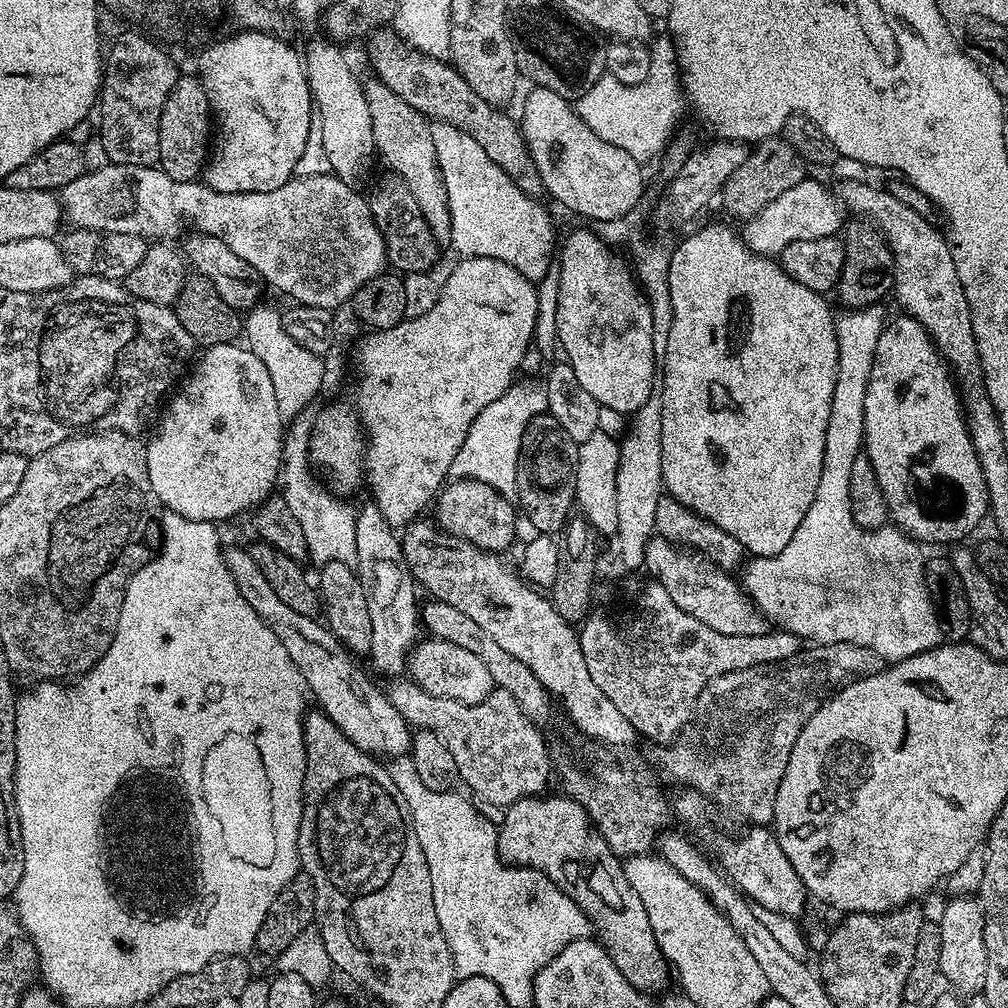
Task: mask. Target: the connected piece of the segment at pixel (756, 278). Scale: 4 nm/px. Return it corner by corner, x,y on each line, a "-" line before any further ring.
708,224
697,232
692,232
673,252
668,256
668,289
670,290
670,306
672,307
672,321
670,322
670,334
666,338
666,350
662,353
662,379
658,384
658,399
662,406
662,478
664,488
682,506
686,506
703,520
709,520
714,526
718,526
726,534
730,534
741,544
745,550
750,550
753,557
777,556
782,550
786,550
790,538
794,538
794,530
798,530
798,522
806,518
806,510
810,510
810,502
814,502
814,493
818,491
818,478
822,478
822,456
826,450
826,422
830,422
830,398
834,398
834,382
838,370
838,338
836,337
836,320
828,309
828,304
823,295
806,286
802,282
794,282
775,259
766,256
756,256
744,243
741,233
724,224

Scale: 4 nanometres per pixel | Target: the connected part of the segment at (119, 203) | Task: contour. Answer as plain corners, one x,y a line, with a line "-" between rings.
111,162
107,164
103,164
98,170
94,170
93,172
85,171
83,176
79,176
78,178
74,178
74,182
70,182
65,186
65,188
59,189
58,199
60,201
60,207
62,209
62,216
65,221
68,220
73,229
77,228
88,228
92,232
99,232
101,234
107,234
113,232
114,234
138,234
139,236
145,238
151,238
153,241
160,242
165,238
172,238
168,236
176,236
179,237
181,235
180,227
183,226
184,220
188,224
193,224
191,227
198,232
204,232
207,236
217,236
218,238
222,238
222,242
226,242
226,246
230,246
230,250
234,250
234,254
238,254
238,258
246,258
246,262
250,262
250,266
254,266
256,268
256,273
259,274
261,281
265,285
273,284
274,287
277,288
280,292
285,292
286,295
292,299
292,302
295,302
297,305
303,306
305,308
323,308
325,310
333,310
332,308
340,308
349,303
353,294
355,294
358,289
360,289
366,282
370,282
370,278
374,278
375,276
379,276
381,272
385,271
386,265
388,264
387,258
387,250
386,246
383,242
383,236
379,232
378,226
375,224
374,218
371,216
370,206
368,205
367,199
363,195
359,196
357,189
353,187
353,185
347,184
346,182
342,182
336,176
331,174
326,176
296,176
295,178
288,180
286,182
286,186
282,186
278,190
270,190
269,192
239,192
238,194
222,194
221,192
216,192
212,188
209,188
207,184
203,182
193,182
191,184
183,184
182,182
178,182
174,178
170,178
163,170
159,168
159,166
153,166
151,168
147,168
146,166
130,166
129,164
113,164

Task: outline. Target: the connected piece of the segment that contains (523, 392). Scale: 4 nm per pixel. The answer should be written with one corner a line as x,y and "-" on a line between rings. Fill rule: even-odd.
536,378
515,381
501,398
495,399
474,418
462,446
451,463
449,475
455,479
485,482
506,497
513,497
517,484
517,458
521,450
522,434
536,415
548,409
547,385

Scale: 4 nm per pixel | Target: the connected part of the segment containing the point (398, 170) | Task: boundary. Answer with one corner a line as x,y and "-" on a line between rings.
370,78
363,83
364,97
370,108
371,125
374,129
374,140
377,155
388,164
387,169
400,176
408,187
423,218
430,230
440,242
447,241
452,235
450,222
449,198
446,197
445,179
437,162
437,151
434,150
431,125
418,110
394,94
380,80

